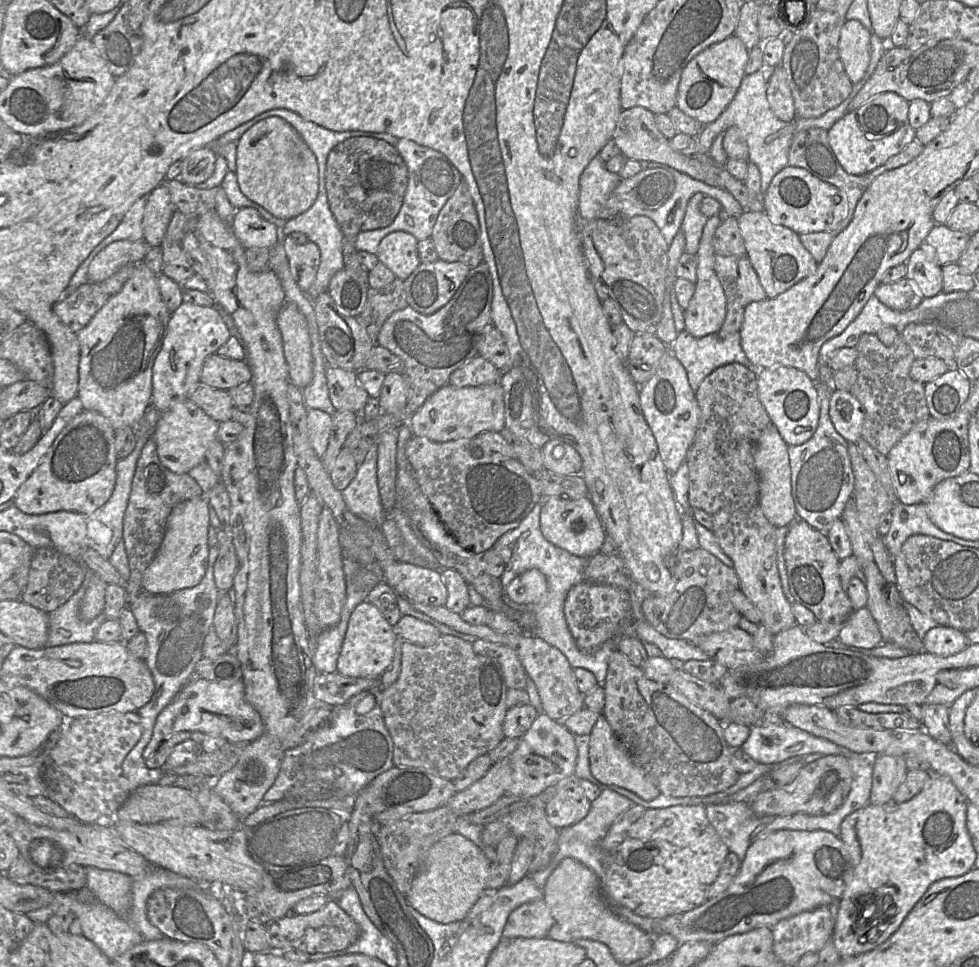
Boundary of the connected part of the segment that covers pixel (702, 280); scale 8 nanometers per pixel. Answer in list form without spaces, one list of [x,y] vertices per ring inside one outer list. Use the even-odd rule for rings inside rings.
[[[721,211],[720,214],[714,215],[707,220],[699,242],[699,248],[696,253],[698,266],[695,292],[688,307],[684,310],[685,329],[696,338],[702,338],[710,334],[717,334],[726,317],[726,297],[719,278],[715,272],[715,252],[713,246],[714,233],[726,217],[729,216],[726,215],[725,212]]]

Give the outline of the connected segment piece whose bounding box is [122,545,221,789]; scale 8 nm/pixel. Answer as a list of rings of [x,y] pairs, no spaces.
[[[218,545],[209,546],[207,568],[200,582],[193,587],[179,589],[171,593],[179,608],[178,616],[175,619],[164,620],[156,616],[157,594],[142,592],[134,599],[129,599],[127,607],[133,613],[138,629],[146,637],[147,646],[144,661],[155,684],[151,700],[137,711],[142,725],[141,738],[122,763],[123,774],[133,785],[133,789],[148,784],[157,784],[163,776],[164,770],[162,768],[150,769],[146,766],[142,752],[151,738],[157,716],[194,676],[195,666],[203,658],[204,639],[212,628],[216,606],[221,595],[214,581],[214,564],[218,553]]]

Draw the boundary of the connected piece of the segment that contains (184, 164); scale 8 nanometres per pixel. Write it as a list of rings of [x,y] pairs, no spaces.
[[[210,147],[192,150],[181,160],[181,171],[177,178],[187,185],[199,185],[206,181],[213,173],[216,154]]]

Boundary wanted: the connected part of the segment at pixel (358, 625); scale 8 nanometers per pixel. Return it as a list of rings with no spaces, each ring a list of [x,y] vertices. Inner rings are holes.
[[[365,600],[352,611],[337,659],[337,672],[349,677],[379,678],[389,666],[397,631],[376,606]]]

